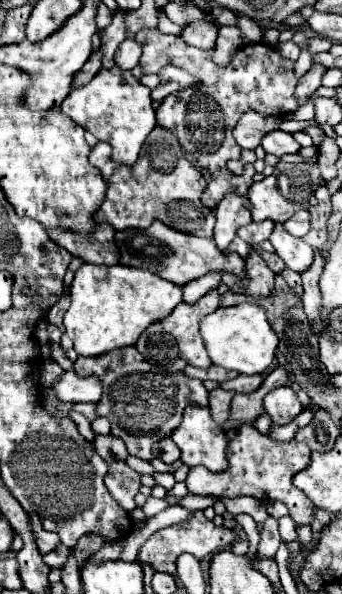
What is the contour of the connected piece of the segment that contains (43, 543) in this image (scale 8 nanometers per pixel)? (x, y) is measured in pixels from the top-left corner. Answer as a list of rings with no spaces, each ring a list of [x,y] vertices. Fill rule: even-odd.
[[[30,514],[30,524],[32,524],[32,532],[34,532],[34,538],[36,538],[38,550],[40,550],[42,554],[54,550],[54,548],[60,544],[58,534],[56,534],[56,532],[48,532],[48,530],[44,530],[42,524],[40,524],[40,518],[38,518],[36,514]]]

